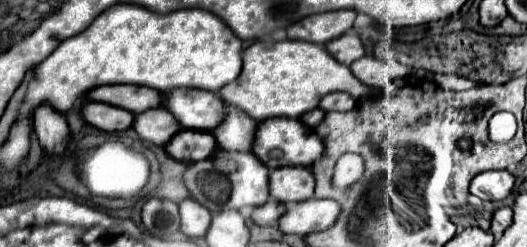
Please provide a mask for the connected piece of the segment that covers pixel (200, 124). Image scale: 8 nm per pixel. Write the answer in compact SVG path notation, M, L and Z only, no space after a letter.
M172 90L164 96L166 102L162 106L178 118L182 128L214 130L226 114L224 102L208 90Z

